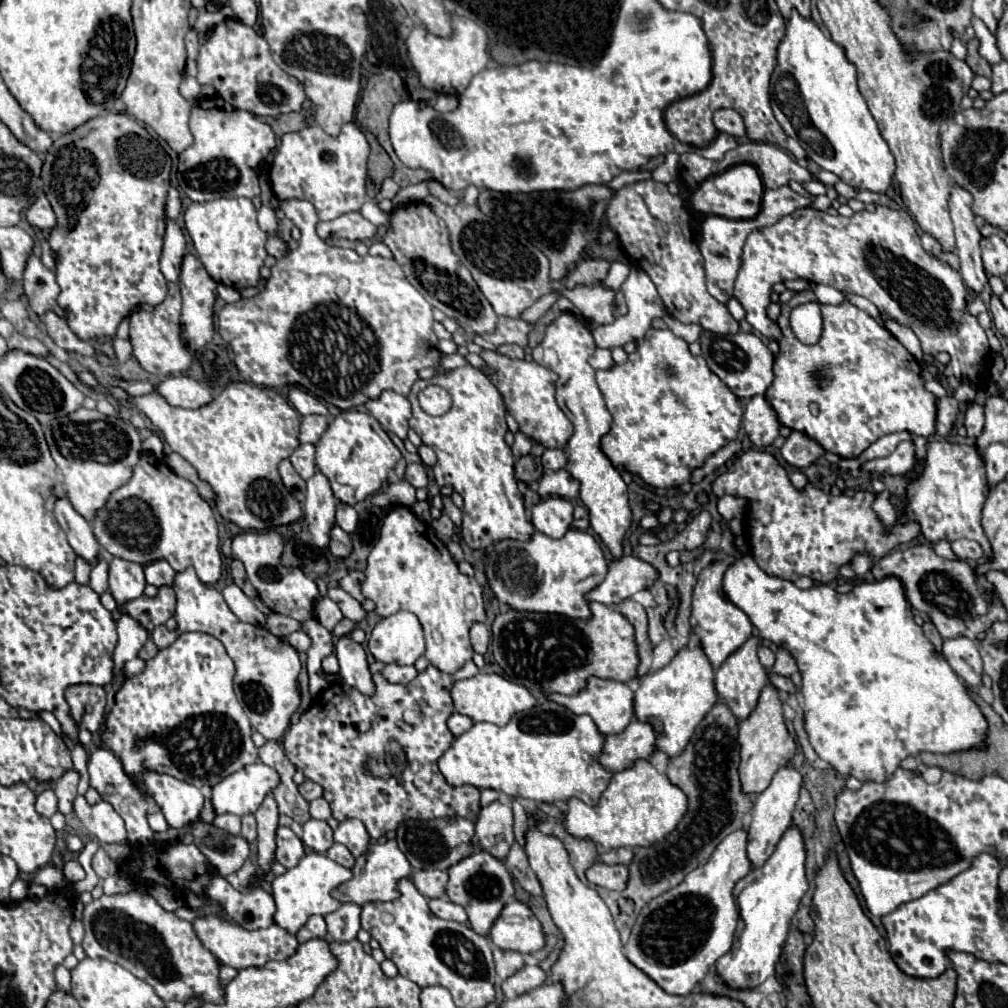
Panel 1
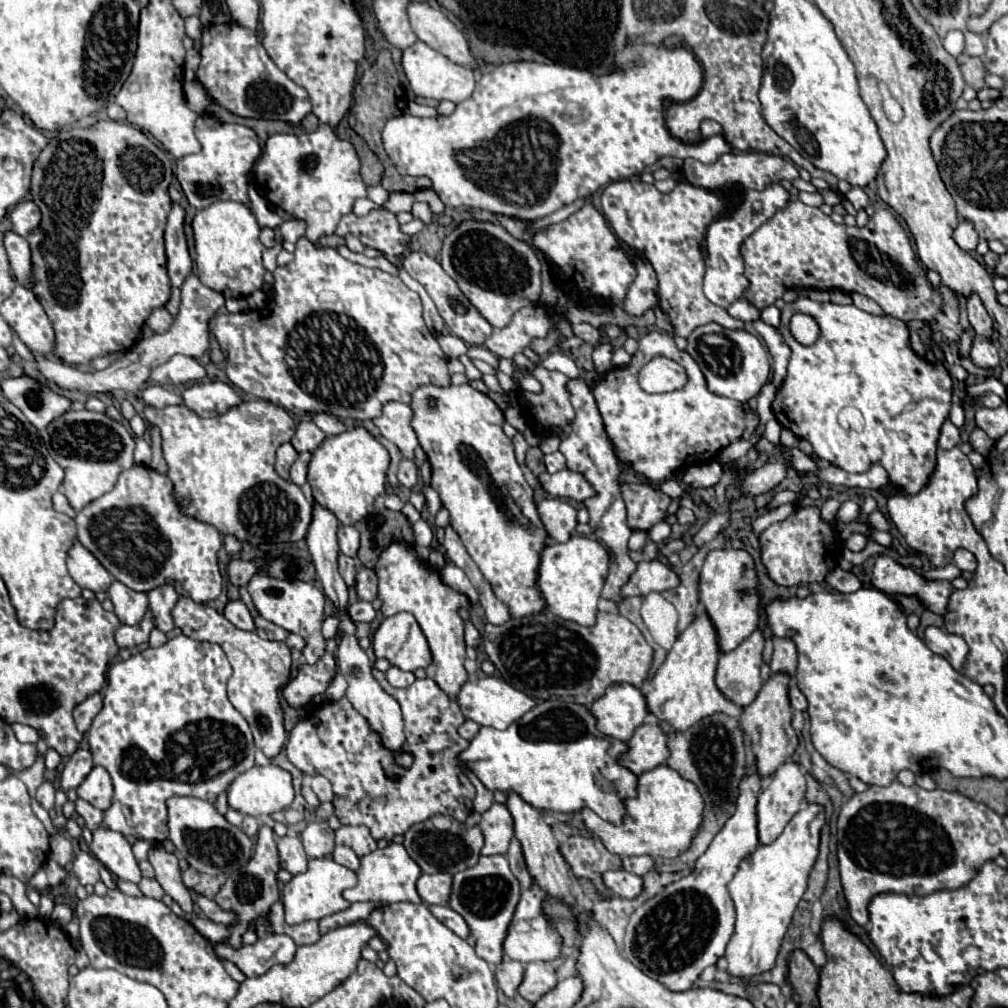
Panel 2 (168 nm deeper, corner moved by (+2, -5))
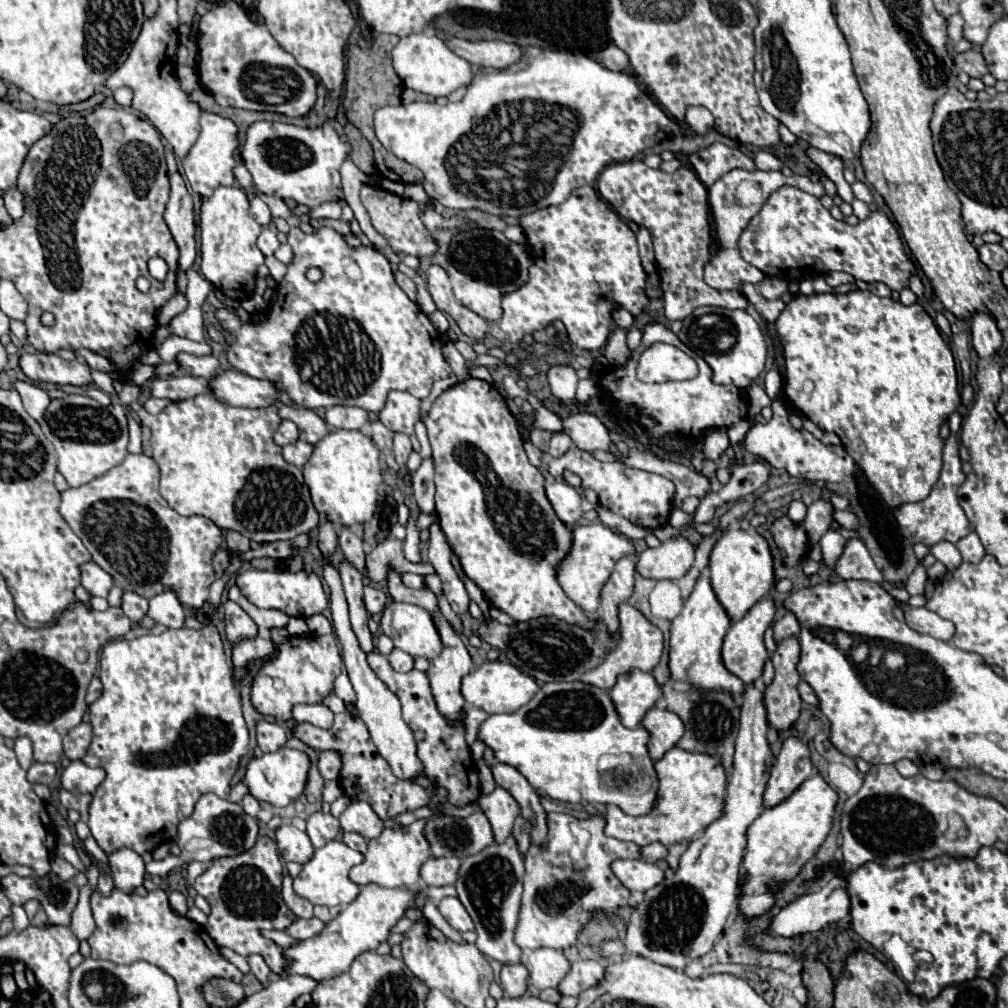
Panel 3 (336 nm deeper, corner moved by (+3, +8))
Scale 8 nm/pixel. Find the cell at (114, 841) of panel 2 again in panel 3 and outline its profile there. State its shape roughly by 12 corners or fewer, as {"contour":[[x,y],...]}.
{"contour":[[121,848],[109,856],[117,890],[133,894],[143,886],[145,862]]}

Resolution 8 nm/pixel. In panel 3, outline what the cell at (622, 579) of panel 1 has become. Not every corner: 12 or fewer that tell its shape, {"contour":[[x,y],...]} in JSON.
{"contour":[[675,536],[639,554],[637,572],[653,580],[685,576],[695,546]]}

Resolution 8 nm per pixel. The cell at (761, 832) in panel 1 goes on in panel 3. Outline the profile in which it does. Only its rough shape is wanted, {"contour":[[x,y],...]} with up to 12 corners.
{"contour":[[789,736],[775,758],[765,806],[783,802],[811,774],[807,744]]}

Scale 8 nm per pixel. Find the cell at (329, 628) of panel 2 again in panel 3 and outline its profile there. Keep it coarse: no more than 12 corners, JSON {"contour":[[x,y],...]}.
{"contour":[[309,616],[307,626],[313,634],[331,634],[331,622],[323,616]]}

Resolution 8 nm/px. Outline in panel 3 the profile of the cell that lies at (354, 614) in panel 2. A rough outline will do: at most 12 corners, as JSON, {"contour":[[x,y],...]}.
{"contour":[[365,586],[365,608],[379,614],[387,602],[381,588]]}

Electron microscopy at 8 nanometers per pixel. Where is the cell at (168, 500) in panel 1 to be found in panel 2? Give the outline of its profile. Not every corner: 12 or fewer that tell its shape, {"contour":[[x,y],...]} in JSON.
{"contour":[[146,465],[78,511],[78,541],[134,591],[222,591],[218,529]]}

